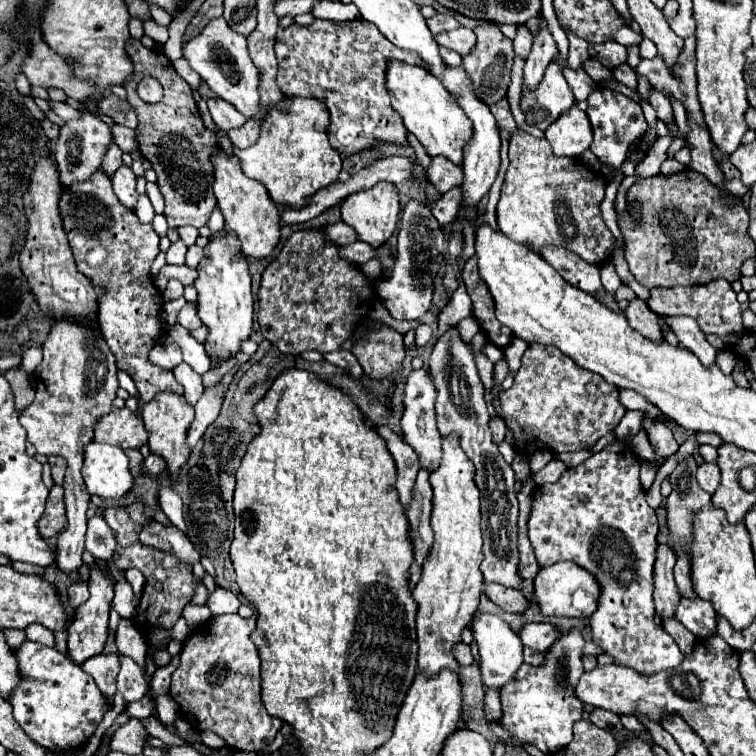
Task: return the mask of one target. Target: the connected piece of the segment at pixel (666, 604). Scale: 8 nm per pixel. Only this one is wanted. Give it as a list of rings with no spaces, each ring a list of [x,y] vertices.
[[[658,544],[656,562],[654,562],[654,606],[662,618],[674,614],[674,606],[680,602],[680,594],[674,582],[674,564],[676,554],[668,544]]]

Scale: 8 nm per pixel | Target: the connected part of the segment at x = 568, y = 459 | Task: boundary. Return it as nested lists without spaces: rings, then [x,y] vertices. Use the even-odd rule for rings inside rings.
[[[589,449],[581,450],[579,452],[566,452],[561,454],[553,454],[553,459],[558,459],[564,462],[568,468],[576,467],[578,464],[584,462],[592,456],[593,452]]]

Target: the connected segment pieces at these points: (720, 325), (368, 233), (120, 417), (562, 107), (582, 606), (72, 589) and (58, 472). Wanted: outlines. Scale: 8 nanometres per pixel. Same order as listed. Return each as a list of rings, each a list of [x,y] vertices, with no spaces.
[[[714,280],[706,286],[692,286],[692,288],[682,288],[682,286],[652,288],[648,306],[660,316],[670,316],[670,314],[692,316],[704,334],[718,334],[718,336],[726,336],[726,334],[744,336],[746,334],[746,328],[742,326],[740,304],[736,300],[736,292],[726,280]]]
[[[380,182],[380,186],[374,186],[374,188],[366,190],[366,192],[358,192],[354,196],[346,198],[340,204],[342,222],[346,222],[348,226],[352,226],[358,232],[358,240],[370,244],[372,248],[382,246],[396,232],[398,212],[400,212],[398,192],[396,192],[394,184],[388,184],[388,182]]]
[[[112,408],[108,414],[98,418],[94,426],[94,440],[118,446],[122,450],[138,450],[148,442],[142,420],[128,408]]]
[[[550,62],[542,82],[534,90],[522,88],[520,106],[528,126],[546,130],[558,118],[558,114],[566,112],[566,108],[574,104],[572,88],[564,78],[562,68],[562,62]]]
[[[558,562],[554,566],[542,568],[534,578],[534,594],[536,602],[544,616],[570,616],[570,618],[590,618],[598,606],[600,584],[596,578],[580,568],[574,562]]]
[[[74,582],[72,586],[68,586],[68,602],[72,608],[78,608],[86,600],[88,600],[88,584],[86,582]]]
[[[48,456],[48,462],[52,466],[52,478],[58,486],[62,486],[64,472],[66,472],[66,460],[54,460],[54,456]]]

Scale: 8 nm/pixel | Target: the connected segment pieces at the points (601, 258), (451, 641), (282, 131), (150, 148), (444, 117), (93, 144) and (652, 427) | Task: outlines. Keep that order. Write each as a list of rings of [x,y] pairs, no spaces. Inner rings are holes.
[[[514,130],[510,136],[510,166],[506,172],[506,180],[500,192],[500,200],[496,206],[496,218],[498,228],[502,234],[512,238],[518,244],[530,244],[534,250],[540,250],[542,246],[562,246],[580,256],[582,260],[590,264],[606,262],[612,254],[614,238],[610,230],[606,228],[602,214],[600,214],[600,202],[604,198],[604,176],[600,172],[592,172],[576,158],[558,158],[552,152],[552,146],[546,142],[546,138],[534,138],[526,134],[524,130]]]
[[[442,438],[442,462],[434,474],[430,474],[430,484],[434,490],[434,510],[432,510],[432,530],[434,530],[434,546],[424,562],[422,568],[422,580],[414,588],[414,600],[418,602],[418,670],[426,674],[428,678],[436,676],[440,670],[448,668],[456,674],[460,674],[460,664],[452,656],[452,646],[462,642],[462,630],[470,624],[470,618],[478,610],[478,598],[484,590],[484,578],[480,572],[480,562],[484,558],[482,554],[482,532],[480,532],[480,494],[478,488],[472,482],[474,466],[470,466],[470,460],[466,454],[462,454],[462,448],[458,446],[458,438]]]
[[[298,96],[282,102],[280,108],[282,110],[272,108],[266,114],[258,142],[246,150],[234,150],[234,156],[240,160],[246,176],[256,178],[266,186],[268,196],[276,206],[300,210],[320,188],[338,180],[342,156],[328,142],[328,110],[322,100]]]
[[[130,38],[126,42],[126,54],[134,64],[134,74],[130,76],[128,84],[124,82],[124,88],[128,92],[128,102],[134,106],[134,110],[138,110],[140,124],[136,128],[136,140],[140,154],[152,164],[158,176],[160,192],[166,198],[164,216],[168,226],[180,228],[190,224],[194,228],[202,228],[208,224],[210,212],[216,208],[216,196],[212,192],[214,168],[210,158],[218,150],[218,138],[210,128],[204,126],[190,86],[176,74],[170,60],[162,52],[148,50],[140,40]],[[144,76],[154,76],[164,86],[164,98],[158,104],[146,104],[136,94],[136,86]]]
[[[390,62],[386,72],[386,88],[392,98],[392,108],[400,114],[406,130],[418,138],[430,158],[444,156],[454,164],[462,164],[462,150],[472,138],[472,122],[442,86],[442,82],[428,70],[404,62]]]
[[[82,112],[78,120],[70,120],[66,126],[62,126],[60,138],[54,146],[54,158],[56,158],[56,164],[58,164],[58,178],[60,178],[62,188],[70,190],[72,184],[84,182],[96,170],[100,170],[102,158],[104,158],[110,142],[112,142],[110,126],[100,122],[94,112]]]
[[[648,412],[642,416],[642,430],[648,434],[648,440],[658,456],[668,458],[678,452],[678,442],[674,440],[672,430],[664,422],[656,422],[656,418]]]

